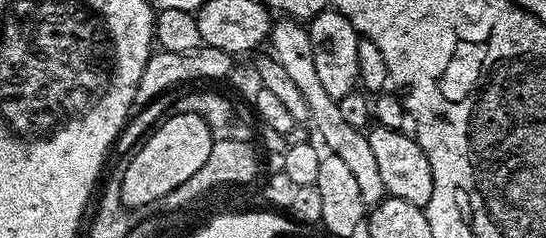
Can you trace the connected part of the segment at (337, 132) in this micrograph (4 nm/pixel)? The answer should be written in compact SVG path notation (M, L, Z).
M282 17L279 20L279 23L277 20L270 28L269 50L274 59L280 61L280 66L288 72L288 77L296 84L296 89L300 89L304 101L308 101L312 127L317 138L318 135L322 138L321 146L323 148L326 146L325 150L329 154L340 157L340 161L344 161L345 167L354 175L364 205L368 209L373 209L376 204L387 198L387 194L384 181L380 177L380 169L376 165L376 156L372 154L369 134L366 131L357 131L355 127L348 125L348 121L344 121L340 113L338 100L328 97L324 84L320 82L316 74L309 30L299 20L289 17Z

